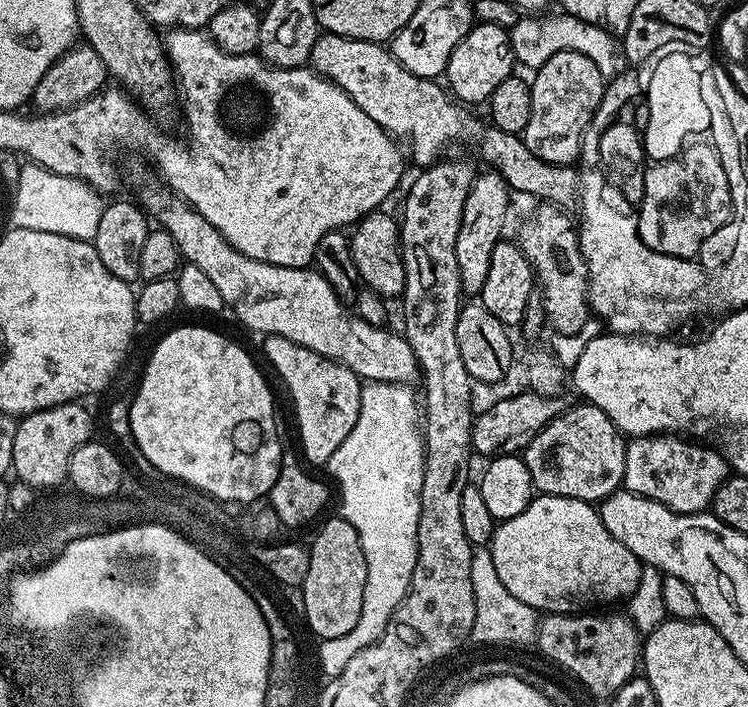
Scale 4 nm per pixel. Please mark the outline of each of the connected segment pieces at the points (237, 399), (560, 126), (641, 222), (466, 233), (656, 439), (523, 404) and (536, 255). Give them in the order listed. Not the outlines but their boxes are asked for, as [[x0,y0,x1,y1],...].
[[128,324,282,505],[522,50,606,165],[636,143,732,259],[454,171,509,294],[623,434,730,512],[472,390,570,458],[518,202,590,335]]

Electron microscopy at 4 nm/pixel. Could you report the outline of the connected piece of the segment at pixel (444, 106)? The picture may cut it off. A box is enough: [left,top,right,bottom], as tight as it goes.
[310,34,480,166]

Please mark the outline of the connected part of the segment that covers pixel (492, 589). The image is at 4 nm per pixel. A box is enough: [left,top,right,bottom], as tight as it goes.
[470,546,538,644]

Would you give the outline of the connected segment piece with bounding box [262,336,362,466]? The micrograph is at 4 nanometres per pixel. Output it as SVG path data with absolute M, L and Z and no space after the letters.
M264 336L262 342L265 358L284 379L284 388L292 399L292 408L296 411L296 428L300 431L299 451L302 456L304 451L305 456L303 459L309 465L327 465L334 450L346 442L346 434L354 430L354 422L358 422L362 387L360 377L354 375L346 365L322 358L322 354L314 354L314 350L298 346L281 336Z

